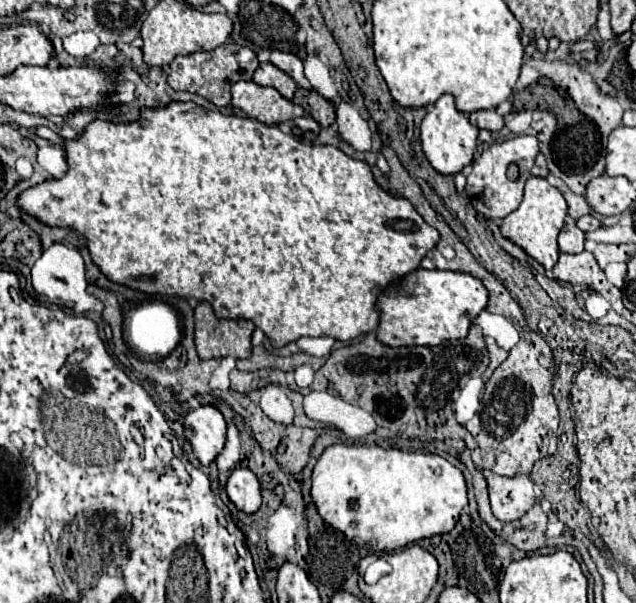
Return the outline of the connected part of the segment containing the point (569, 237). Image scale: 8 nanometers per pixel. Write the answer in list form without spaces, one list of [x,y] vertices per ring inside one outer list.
[[[564,224],[558,234],[558,248],[566,254],[580,254],[584,250],[584,232],[574,224]]]

